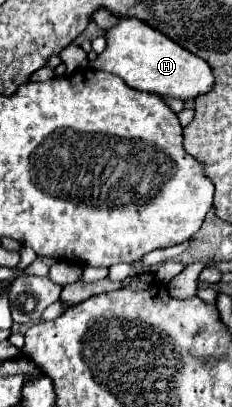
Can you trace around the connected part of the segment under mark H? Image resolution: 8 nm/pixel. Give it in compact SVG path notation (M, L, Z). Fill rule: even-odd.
M121 18L119 24L107 32L107 48L91 66L95 70L117 74L135 90L151 92L161 98L177 98L183 102L195 100L197 96L209 92L215 84L213 70L205 60L135 18Z

